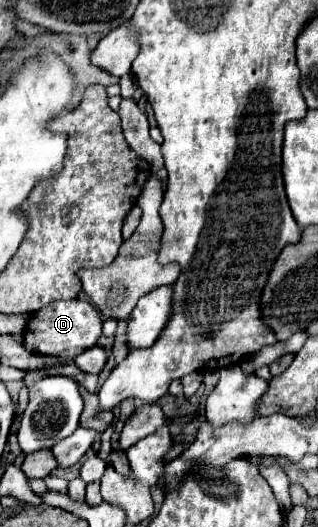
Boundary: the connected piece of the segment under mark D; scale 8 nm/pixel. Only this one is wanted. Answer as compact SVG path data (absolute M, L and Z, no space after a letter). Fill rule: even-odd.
M69 299L69 301L53 301L51 305L35 311L29 317L29 323L23 331L23 347L27 351L59 355L59 357L77 357L85 349L97 345L101 337L101 315L99 311L85 299Z

